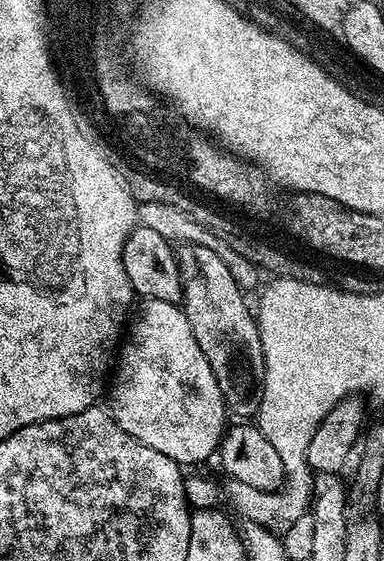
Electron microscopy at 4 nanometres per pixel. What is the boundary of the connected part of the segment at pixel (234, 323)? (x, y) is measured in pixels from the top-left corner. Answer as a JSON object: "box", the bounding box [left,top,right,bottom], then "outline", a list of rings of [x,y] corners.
{"box":[176,241,264,420],"outline":[[[185,241],[176,250],[180,279],[184,289],[182,309],[190,320],[190,332],[198,340],[198,348],[210,360],[210,372],[222,388],[222,400],[229,415],[248,420],[259,415],[264,391],[264,353],[260,330],[256,326],[253,307],[248,306],[245,291],[234,282],[227,262],[210,248]]]}

